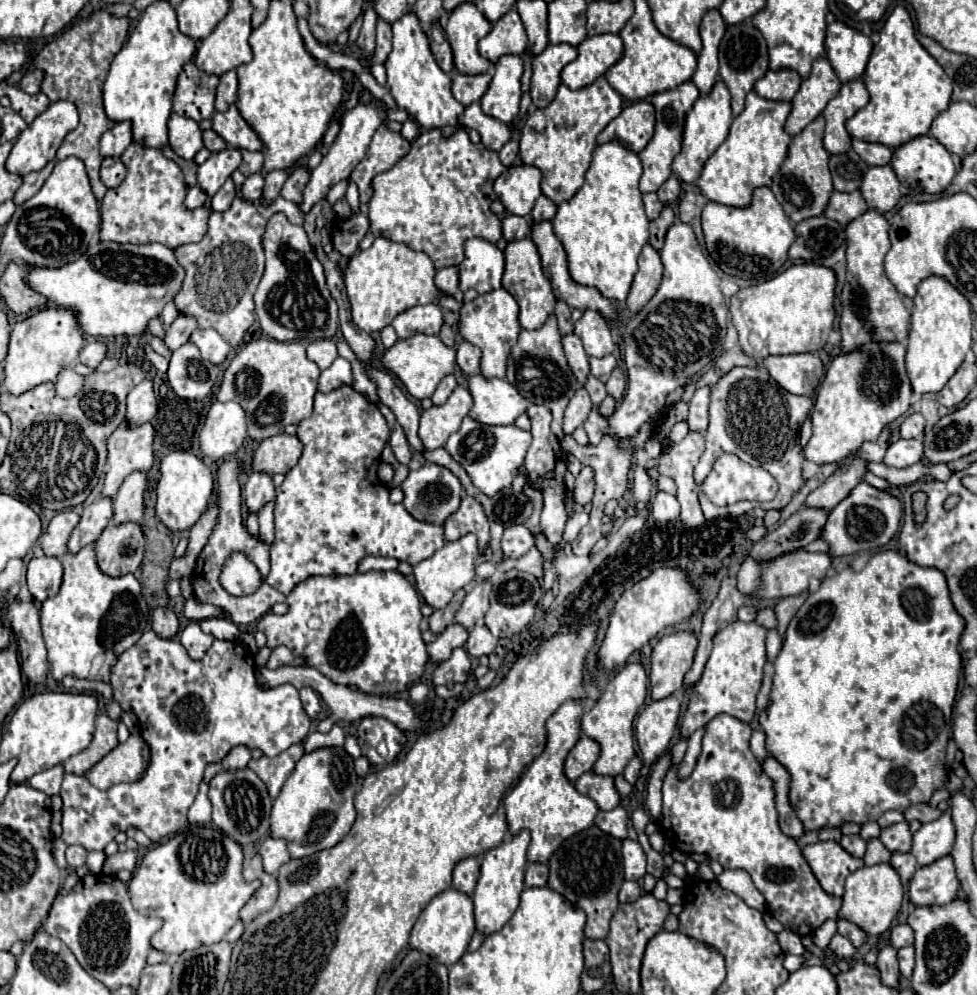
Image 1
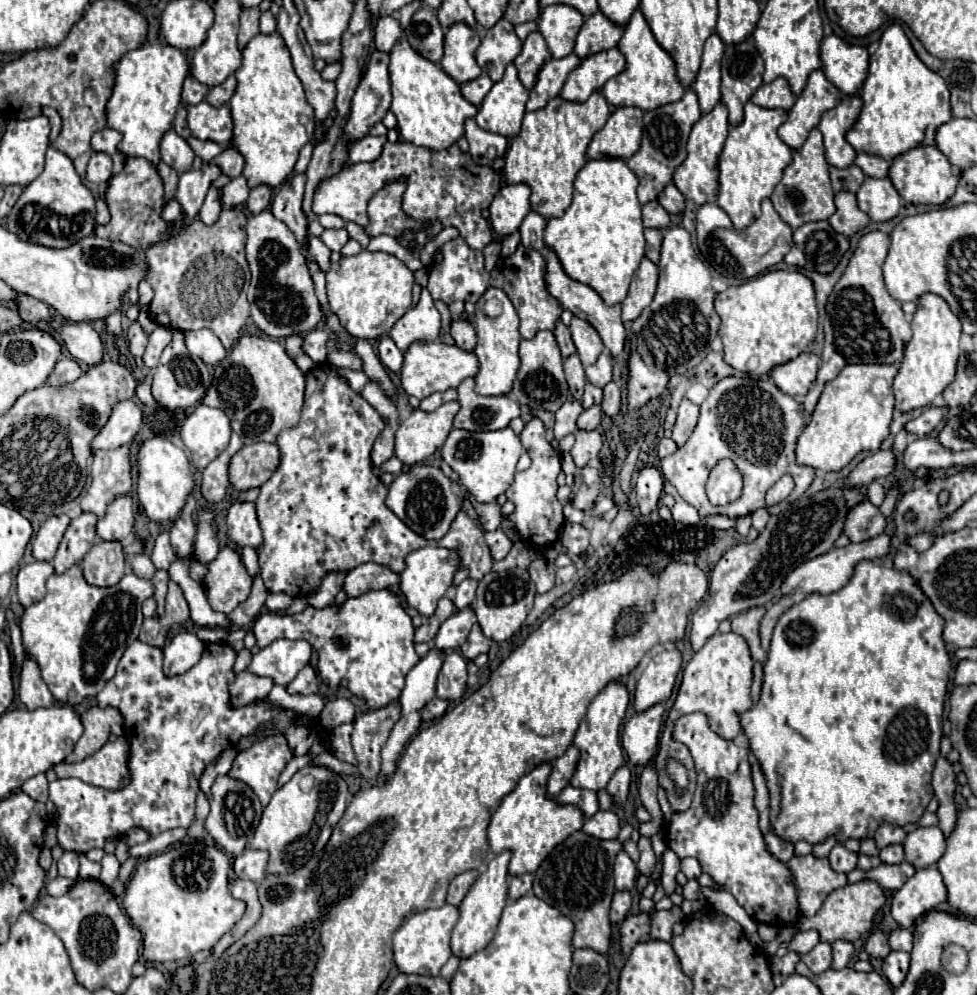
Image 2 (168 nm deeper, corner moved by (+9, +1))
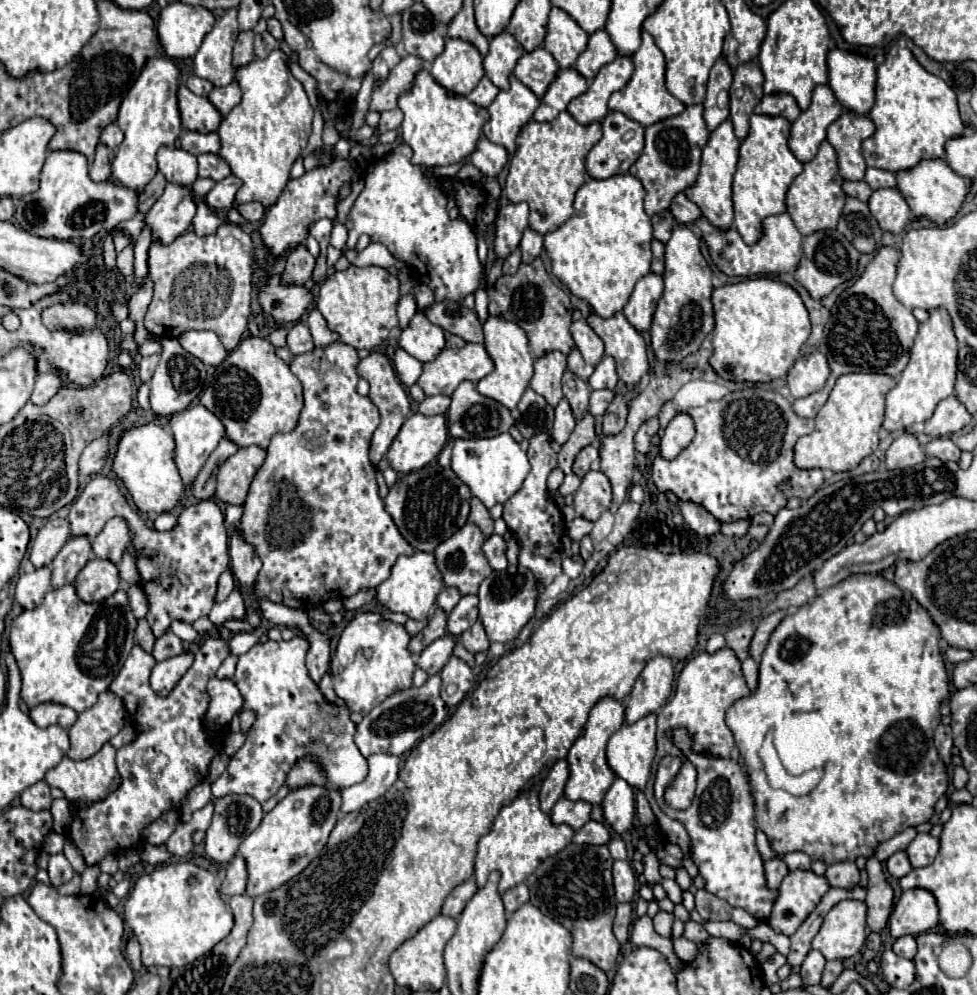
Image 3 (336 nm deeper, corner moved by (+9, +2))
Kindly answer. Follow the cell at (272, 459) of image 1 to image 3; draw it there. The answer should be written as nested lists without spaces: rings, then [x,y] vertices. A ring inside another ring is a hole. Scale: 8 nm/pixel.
[[[260,446],[240,448],[218,468],[216,496],[226,504],[244,504],[256,470],[264,464],[266,450]]]

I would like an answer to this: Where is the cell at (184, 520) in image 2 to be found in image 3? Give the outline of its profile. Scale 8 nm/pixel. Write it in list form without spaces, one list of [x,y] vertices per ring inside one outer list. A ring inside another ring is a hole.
[[[196,404],[196,406],[190,406],[178,414],[174,414],[170,418],[170,428],[174,432],[174,440],[176,440],[176,452],[174,452],[174,462],[180,470],[180,476],[184,480],[184,486],[190,488],[196,474],[202,470],[204,462],[208,460],[208,456],[212,454],[212,450],[218,446],[218,442],[224,438],[226,430],[224,430],[224,424],[208,410],[204,408],[202,404]]]

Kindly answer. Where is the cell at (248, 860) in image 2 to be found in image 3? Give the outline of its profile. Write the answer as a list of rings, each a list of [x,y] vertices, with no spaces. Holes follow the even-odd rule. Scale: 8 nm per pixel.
[[[236,854],[234,860],[226,868],[226,878],[220,886],[220,892],[226,896],[244,894],[246,884],[248,884],[248,868],[246,868],[244,858],[240,858],[240,854]]]

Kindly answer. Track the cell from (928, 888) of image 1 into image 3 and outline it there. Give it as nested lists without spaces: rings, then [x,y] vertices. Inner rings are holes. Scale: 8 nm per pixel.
[[[910,888],[904,890],[894,912],[890,914],[890,934],[900,938],[906,934],[920,934],[938,926],[938,906],[930,890]]]

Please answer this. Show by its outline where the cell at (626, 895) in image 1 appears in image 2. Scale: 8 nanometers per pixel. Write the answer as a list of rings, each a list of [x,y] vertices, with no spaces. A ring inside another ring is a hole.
[[[618,891],[612,899],[612,909],[610,909],[610,921],[620,923],[630,911],[630,893],[628,891]]]

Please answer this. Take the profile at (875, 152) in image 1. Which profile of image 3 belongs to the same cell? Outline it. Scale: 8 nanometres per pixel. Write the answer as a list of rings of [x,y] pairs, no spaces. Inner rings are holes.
[[[866,168],[864,180],[868,182],[868,186],[872,190],[878,190],[878,188],[894,188],[896,186],[894,174],[888,172],[888,170],[880,170],[880,168]]]

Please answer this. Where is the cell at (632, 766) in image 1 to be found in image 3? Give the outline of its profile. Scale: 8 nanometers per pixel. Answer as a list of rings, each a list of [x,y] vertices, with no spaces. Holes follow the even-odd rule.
[[[616,778],[604,796],[602,808],[606,824],[618,834],[626,832],[634,820],[634,788],[622,778]]]

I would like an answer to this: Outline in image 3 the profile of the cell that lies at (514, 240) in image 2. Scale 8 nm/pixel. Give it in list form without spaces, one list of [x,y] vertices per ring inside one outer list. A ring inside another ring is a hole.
[[[516,248],[516,250],[506,258],[506,262],[504,262],[504,272],[506,272],[506,274],[514,274],[514,272],[518,270],[520,260],[522,260],[522,254],[520,254],[520,250]]]

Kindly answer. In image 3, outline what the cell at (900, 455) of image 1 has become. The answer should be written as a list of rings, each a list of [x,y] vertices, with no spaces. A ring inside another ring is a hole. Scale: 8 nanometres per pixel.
[[[942,436],[942,438],[934,438],[924,446],[924,454],[930,458],[940,458],[942,462],[958,462],[960,458],[960,448],[952,442],[952,438]]]

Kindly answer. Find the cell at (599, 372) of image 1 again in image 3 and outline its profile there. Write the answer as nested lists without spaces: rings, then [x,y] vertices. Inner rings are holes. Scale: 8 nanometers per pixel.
[[[604,356],[600,360],[600,364],[594,368],[594,374],[588,378],[588,384],[594,390],[600,390],[600,388],[614,390],[616,382],[618,382],[618,374],[616,374],[616,366],[614,366],[614,358],[612,356]]]

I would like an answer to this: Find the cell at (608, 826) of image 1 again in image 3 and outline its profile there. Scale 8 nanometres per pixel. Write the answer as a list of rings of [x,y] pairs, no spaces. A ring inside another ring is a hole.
[[[590,820],[574,834],[576,844],[608,844],[610,840],[610,828],[604,822]]]

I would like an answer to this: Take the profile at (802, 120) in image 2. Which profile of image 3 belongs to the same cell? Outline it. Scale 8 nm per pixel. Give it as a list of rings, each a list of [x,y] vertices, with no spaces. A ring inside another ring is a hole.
[[[820,84],[812,92],[812,102],[790,128],[788,146],[800,162],[808,162],[818,152],[820,142],[826,138],[826,128],[842,114],[842,104],[836,100],[828,84]]]

